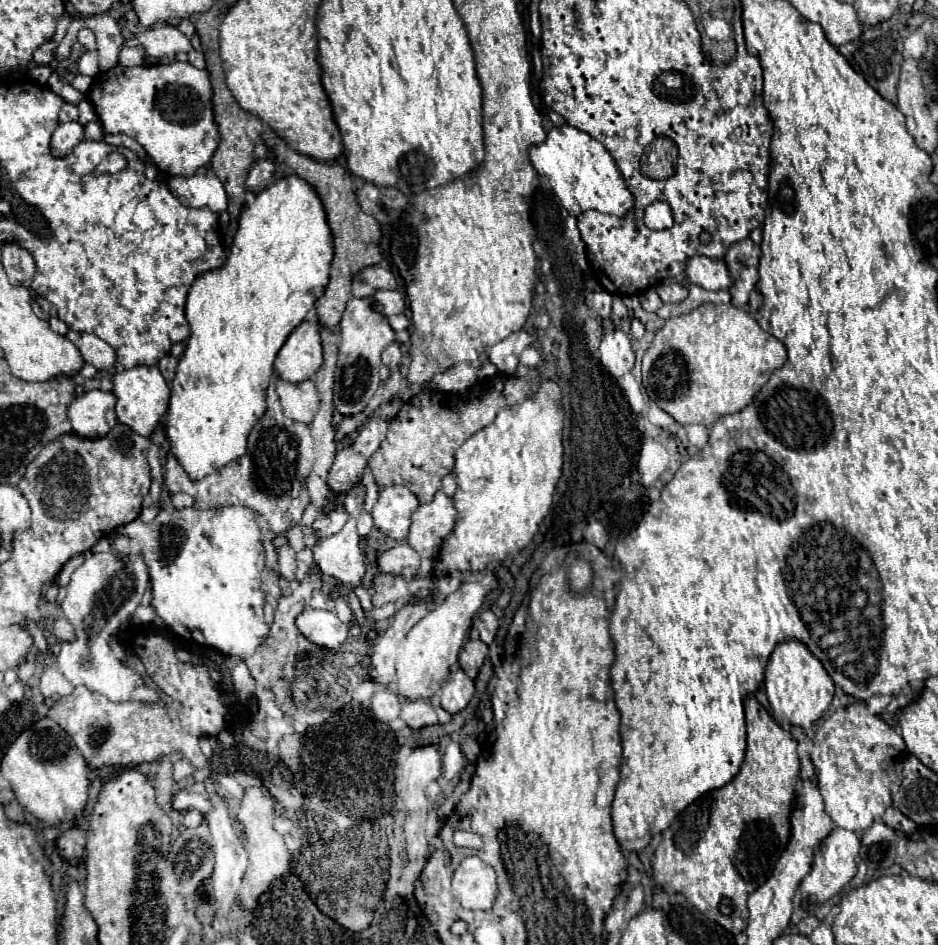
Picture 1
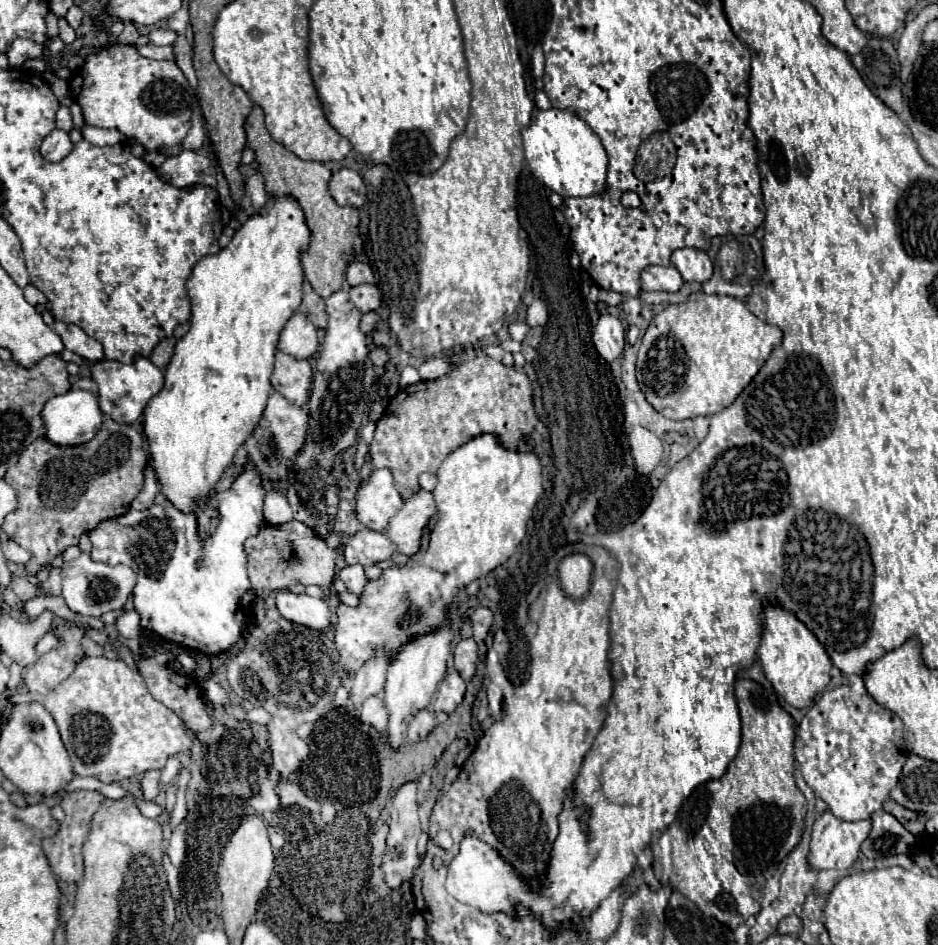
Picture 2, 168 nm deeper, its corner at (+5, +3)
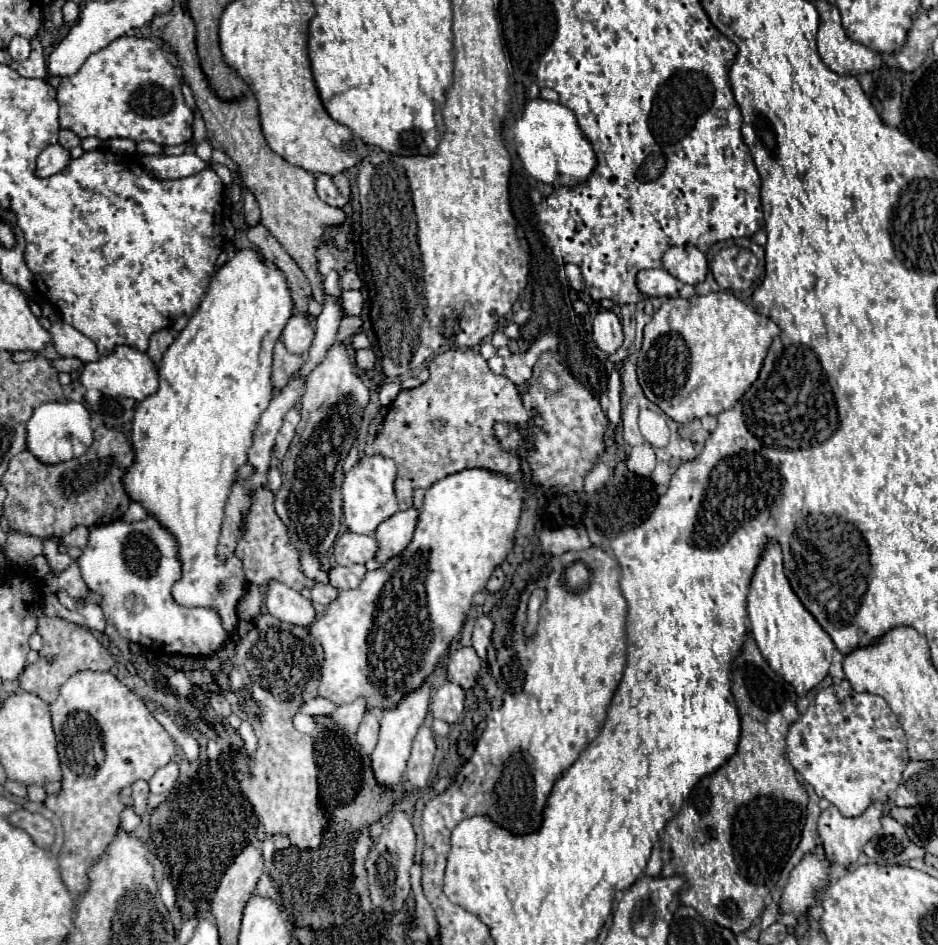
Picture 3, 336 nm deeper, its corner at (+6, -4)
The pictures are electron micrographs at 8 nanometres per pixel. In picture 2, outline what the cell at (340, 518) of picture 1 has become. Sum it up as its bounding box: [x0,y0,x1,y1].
[325,485,339,527]

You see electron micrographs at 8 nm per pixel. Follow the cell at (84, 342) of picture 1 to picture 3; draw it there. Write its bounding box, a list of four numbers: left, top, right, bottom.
[50,320,100,362]

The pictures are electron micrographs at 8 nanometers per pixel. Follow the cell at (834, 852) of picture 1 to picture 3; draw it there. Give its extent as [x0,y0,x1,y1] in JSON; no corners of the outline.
[818,800,886,864]

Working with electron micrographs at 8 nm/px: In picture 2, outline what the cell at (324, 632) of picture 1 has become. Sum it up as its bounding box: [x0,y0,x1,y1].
[277,591,331,631]

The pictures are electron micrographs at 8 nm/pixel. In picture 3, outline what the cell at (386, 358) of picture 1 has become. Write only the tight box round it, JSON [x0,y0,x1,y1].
[354,348,376,370]

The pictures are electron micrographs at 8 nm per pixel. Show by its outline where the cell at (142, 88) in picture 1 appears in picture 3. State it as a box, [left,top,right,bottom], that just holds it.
[56,38,194,146]

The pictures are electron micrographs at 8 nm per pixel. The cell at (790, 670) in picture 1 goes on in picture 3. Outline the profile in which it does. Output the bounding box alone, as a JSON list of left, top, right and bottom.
[748,542,836,694]

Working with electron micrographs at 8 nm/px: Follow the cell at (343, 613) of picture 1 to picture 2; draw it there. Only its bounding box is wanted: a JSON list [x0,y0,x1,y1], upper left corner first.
[245,521,337,599]

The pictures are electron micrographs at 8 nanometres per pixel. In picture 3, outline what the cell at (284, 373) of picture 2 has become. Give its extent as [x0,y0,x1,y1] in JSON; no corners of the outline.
[272,340,304,390]

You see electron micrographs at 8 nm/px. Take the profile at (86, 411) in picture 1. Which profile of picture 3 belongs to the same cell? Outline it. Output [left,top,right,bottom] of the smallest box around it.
[26,402,92,464]

